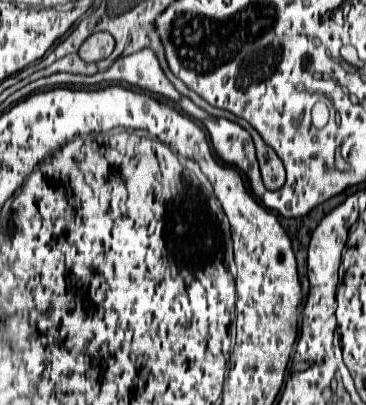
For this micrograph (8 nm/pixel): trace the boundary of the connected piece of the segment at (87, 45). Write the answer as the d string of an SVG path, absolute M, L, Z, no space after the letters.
M94 32L80 48L80 58L86 62L98 62L100 58L108 58L114 50L114 38L108 32Z

